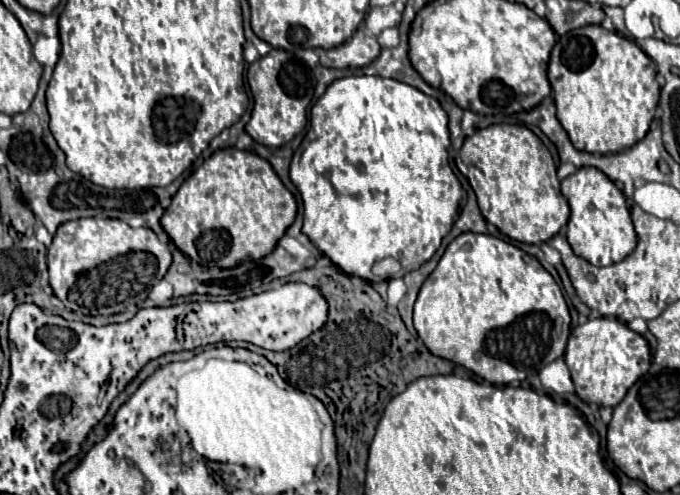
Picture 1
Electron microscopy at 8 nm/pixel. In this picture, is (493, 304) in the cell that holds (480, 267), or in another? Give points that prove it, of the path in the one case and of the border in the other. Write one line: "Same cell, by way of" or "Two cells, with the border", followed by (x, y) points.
Same cell, by way of (491, 280)

